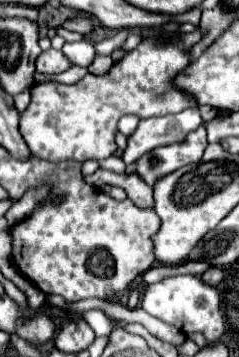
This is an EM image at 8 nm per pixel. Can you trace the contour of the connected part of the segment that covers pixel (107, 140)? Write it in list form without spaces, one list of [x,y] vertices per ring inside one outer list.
[[[196,28],[191,34],[173,34],[169,38],[146,38],[121,62],[115,62],[113,68],[105,76],[87,74],[77,84],[37,84],[31,88],[31,104],[21,116],[21,134],[29,146],[29,150],[45,160],[61,162],[61,160],[79,160],[85,162],[89,158],[109,158],[115,154],[115,132],[117,120],[123,114],[137,114],[139,118],[153,118],[163,114],[177,114],[185,108],[197,106],[197,100],[175,86],[177,74],[181,74],[191,62],[191,46],[195,46],[202,38],[203,30]]]

